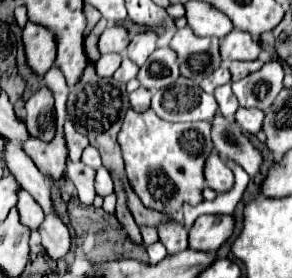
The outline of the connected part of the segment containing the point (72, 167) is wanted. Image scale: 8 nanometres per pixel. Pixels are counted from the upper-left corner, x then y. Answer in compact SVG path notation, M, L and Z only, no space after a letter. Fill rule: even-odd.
M67 162L67 178L75 184L79 192L79 200L83 204L91 204L95 198L95 188L93 188L95 170L85 166L83 162Z

